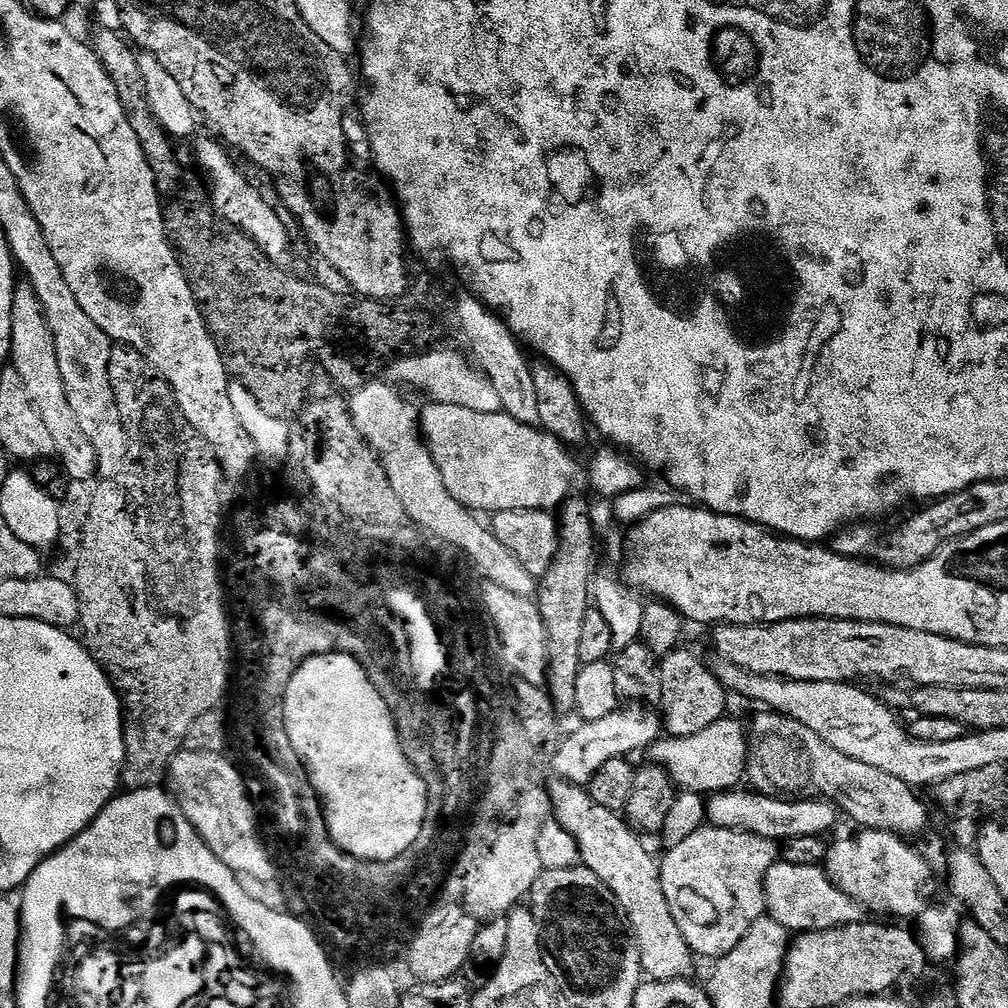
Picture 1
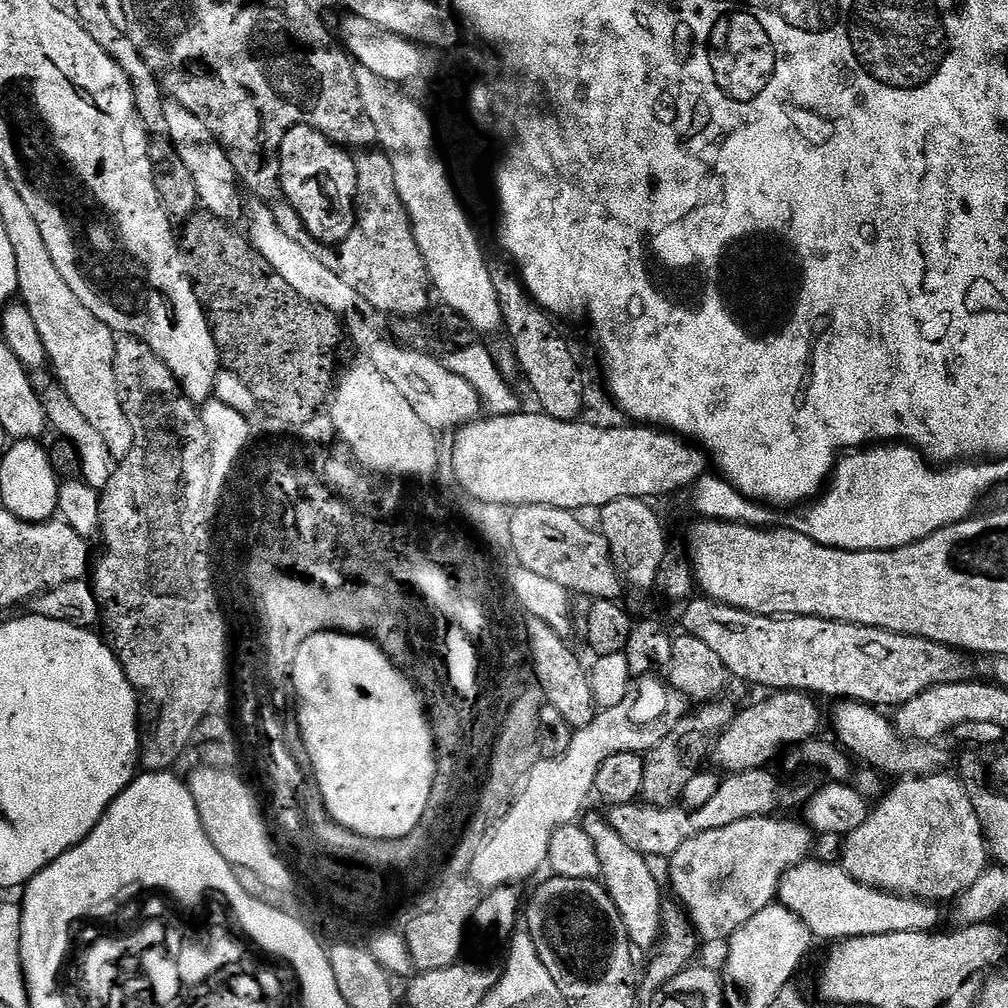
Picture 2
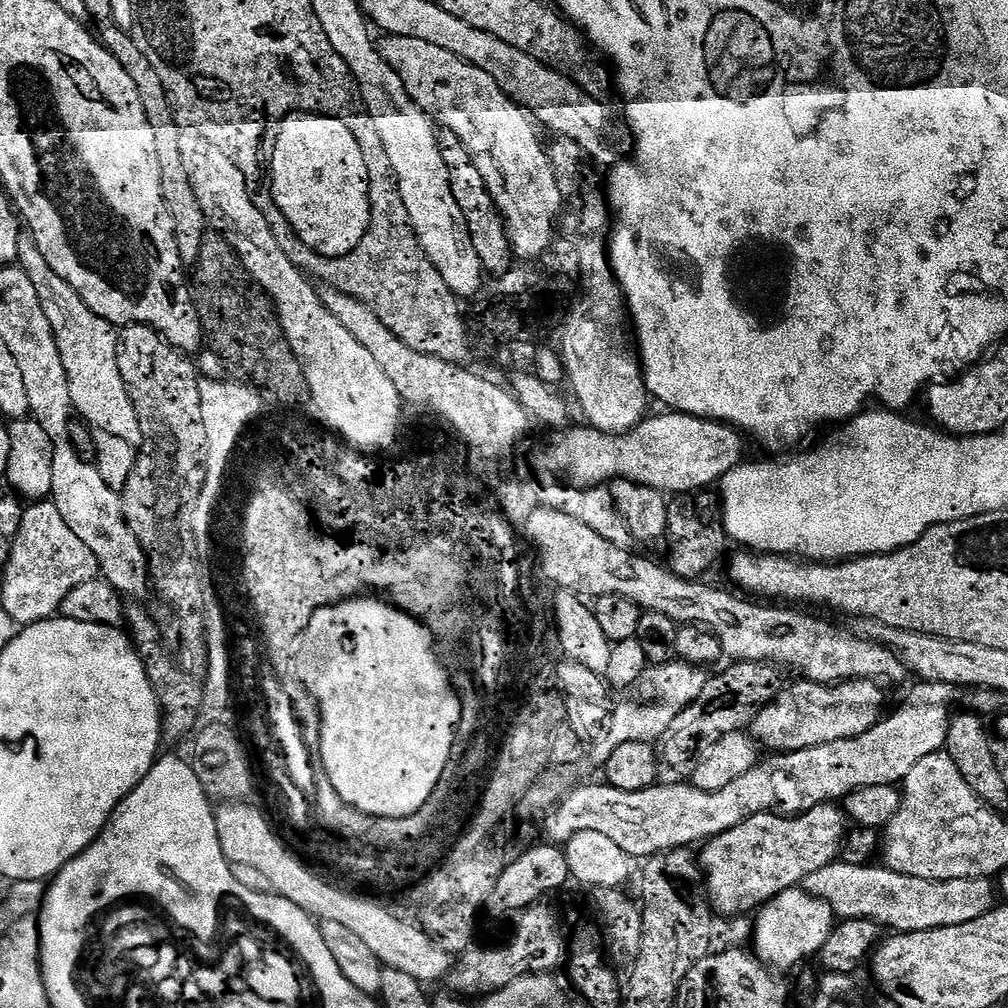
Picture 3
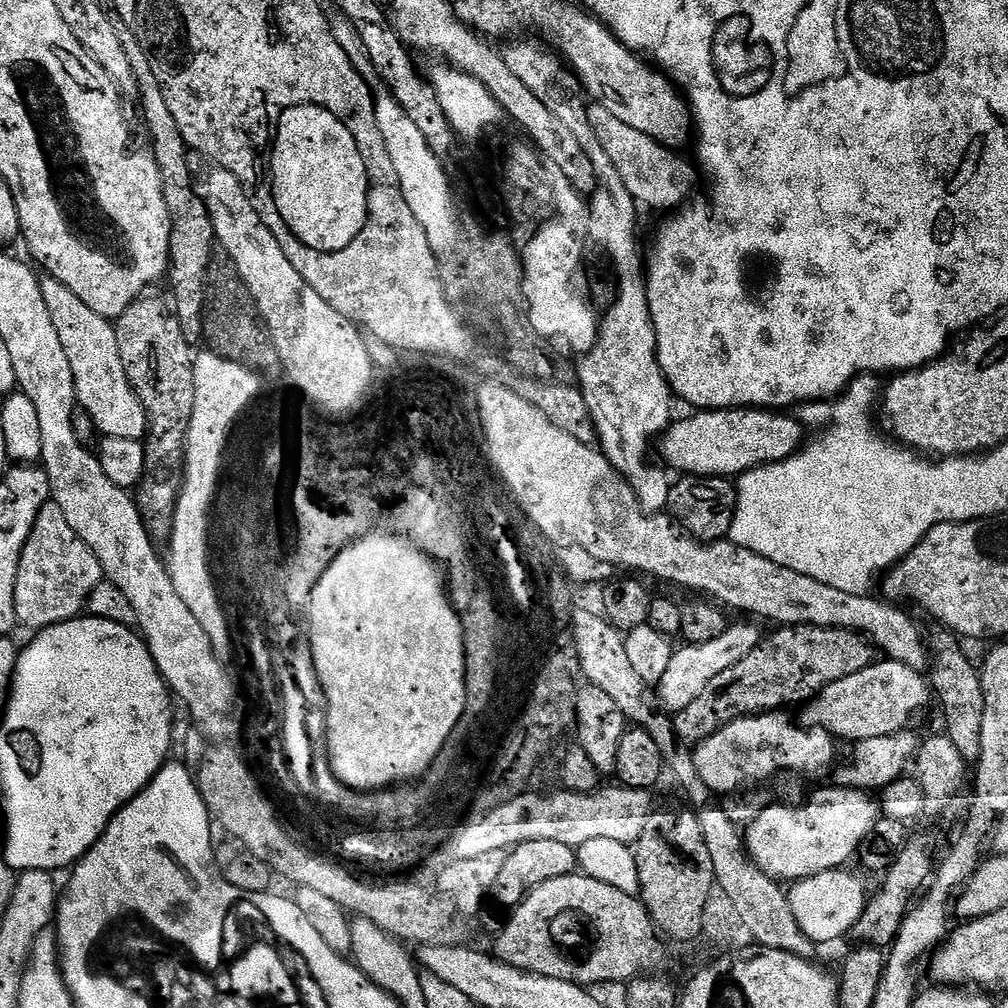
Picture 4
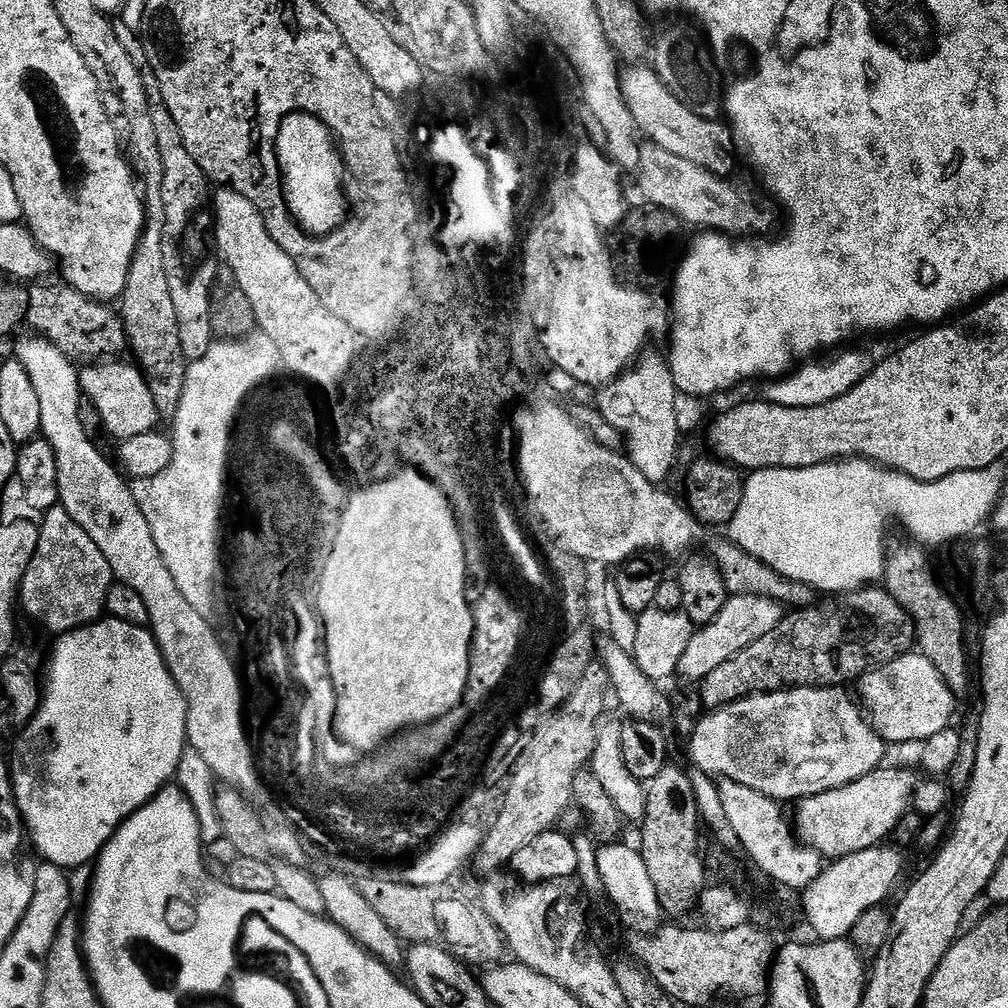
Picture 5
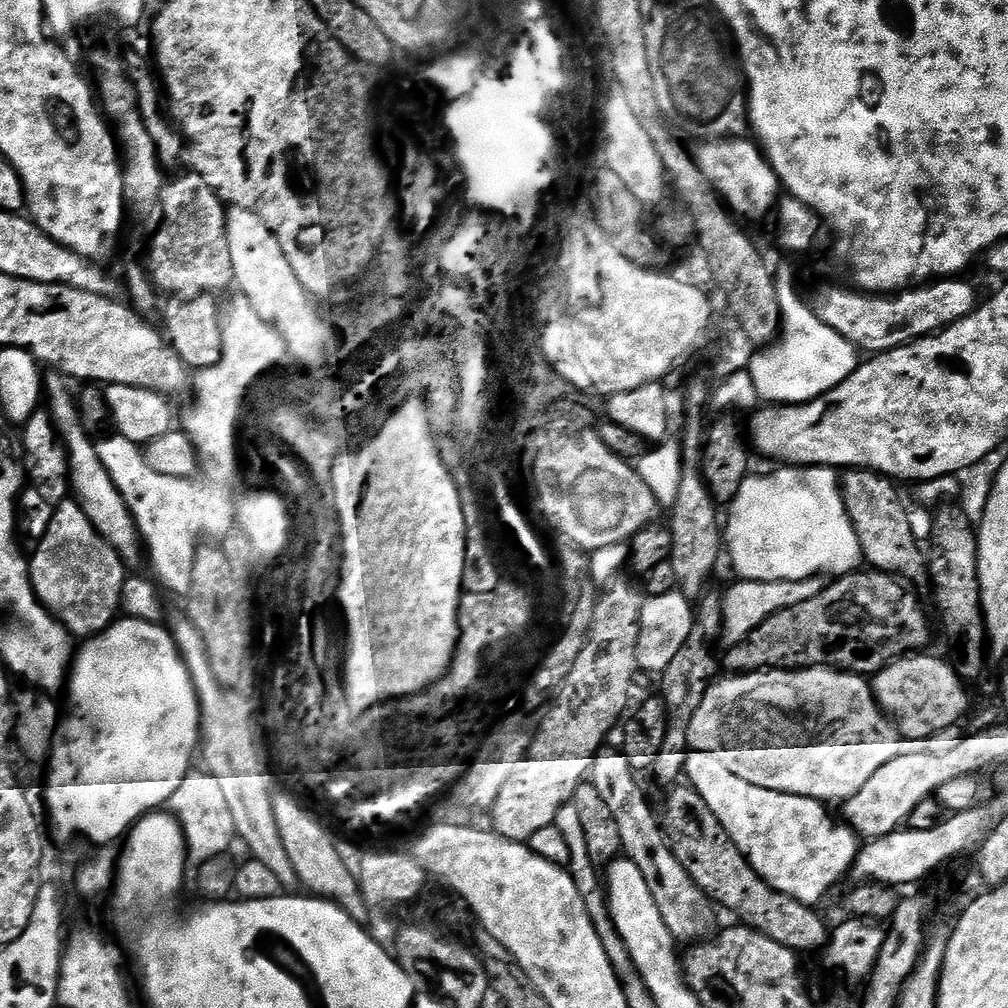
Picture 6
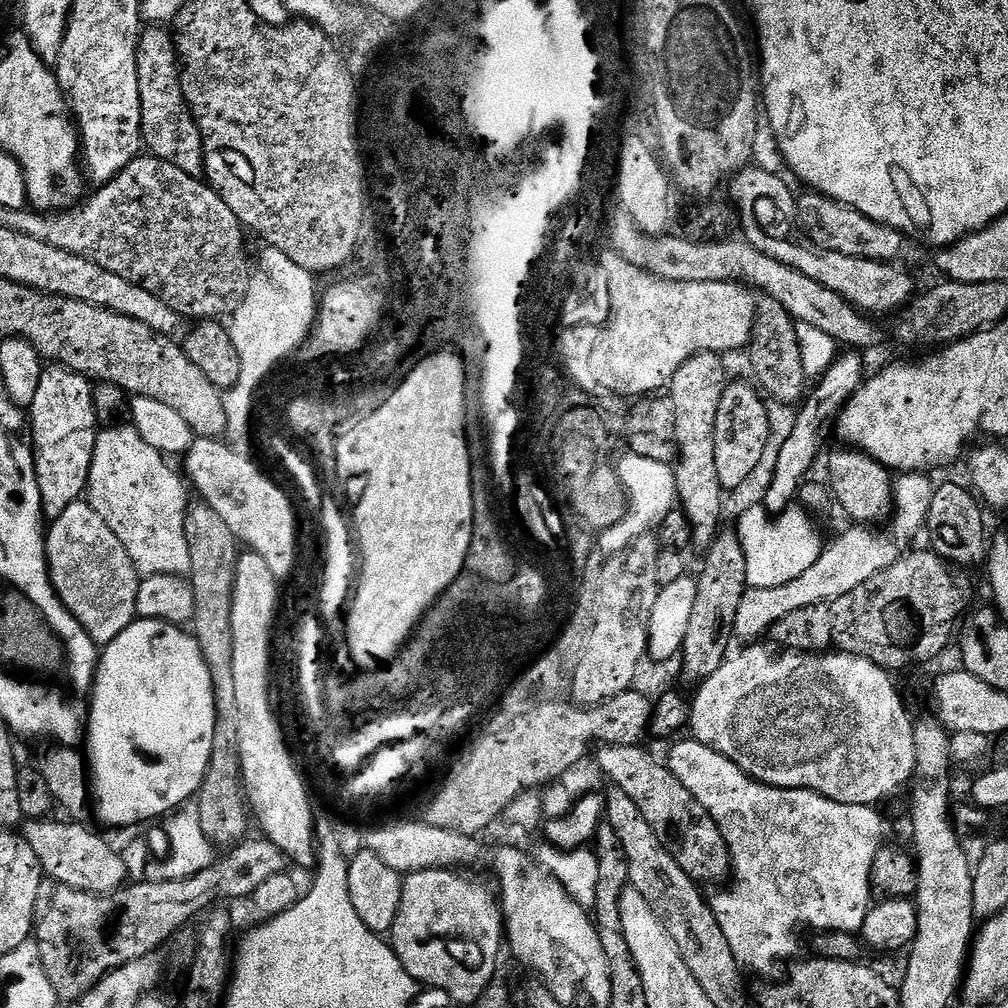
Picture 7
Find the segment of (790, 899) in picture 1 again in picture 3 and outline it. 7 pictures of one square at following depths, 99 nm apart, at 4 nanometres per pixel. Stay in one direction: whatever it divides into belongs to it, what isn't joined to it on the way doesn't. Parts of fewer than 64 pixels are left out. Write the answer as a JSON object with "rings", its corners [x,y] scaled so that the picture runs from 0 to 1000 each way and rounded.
{"rings":[[[826,855],[815,863],[808,863],[796,874],[796,881],[809,891],[825,900],[826,906],[833,913],[866,913],[867,916],[884,923],[886,926],[914,925],[915,923],[931,923],[938,919],[954,919],[954,915],[966,915],[966,911],[974,911],[990,896],[990,885],[985,874],[980,871],[946,871],[945,873],[920,873],[896,869],[876,859],[865,861],[861,857],[841,858]]]}

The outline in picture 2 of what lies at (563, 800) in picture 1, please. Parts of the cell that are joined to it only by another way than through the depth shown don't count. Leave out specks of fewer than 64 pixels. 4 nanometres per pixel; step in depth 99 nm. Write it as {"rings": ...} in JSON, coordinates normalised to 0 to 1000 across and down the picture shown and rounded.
{"rings":[[[589,812],[580,814],[579,820],[592,841],[595,855],[596,870],[600,881],[609,891],[617,908],[625,911],[628,918],[651,917],[657,913],[657,883],[638,845],[628,841],[609,821],[602,813]]]}

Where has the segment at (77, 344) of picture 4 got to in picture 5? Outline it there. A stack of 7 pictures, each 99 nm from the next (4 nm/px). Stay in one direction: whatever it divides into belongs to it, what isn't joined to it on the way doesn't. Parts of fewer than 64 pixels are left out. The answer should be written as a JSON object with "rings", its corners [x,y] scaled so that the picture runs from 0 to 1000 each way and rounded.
{"rings":[[[96,359],[84,364],[79,369],[79,388],[97,407],[103,420],[103,429],[120,438],[152,428],[156,424],[155,416],[160,416],[161,410],[156,407],[153,393],[149,391],[143,370],[138,364],[130,360],[115,360],[119,359]]]}

